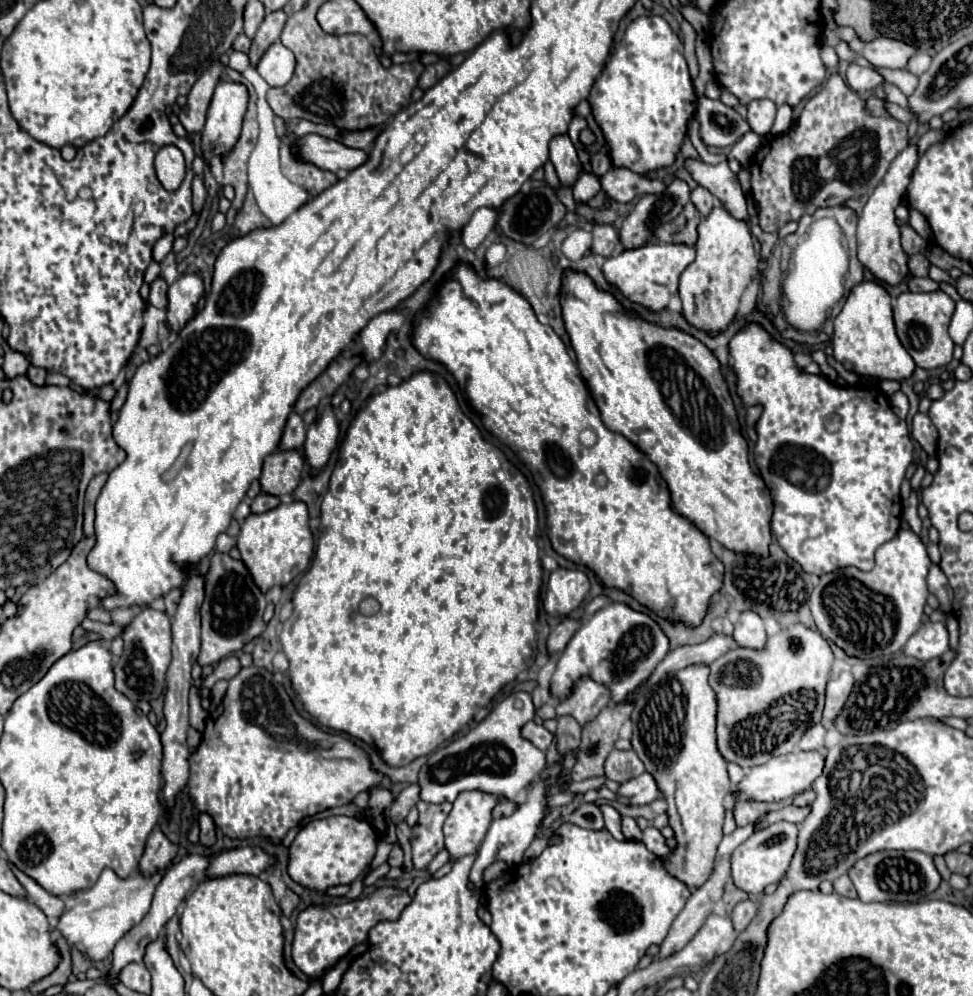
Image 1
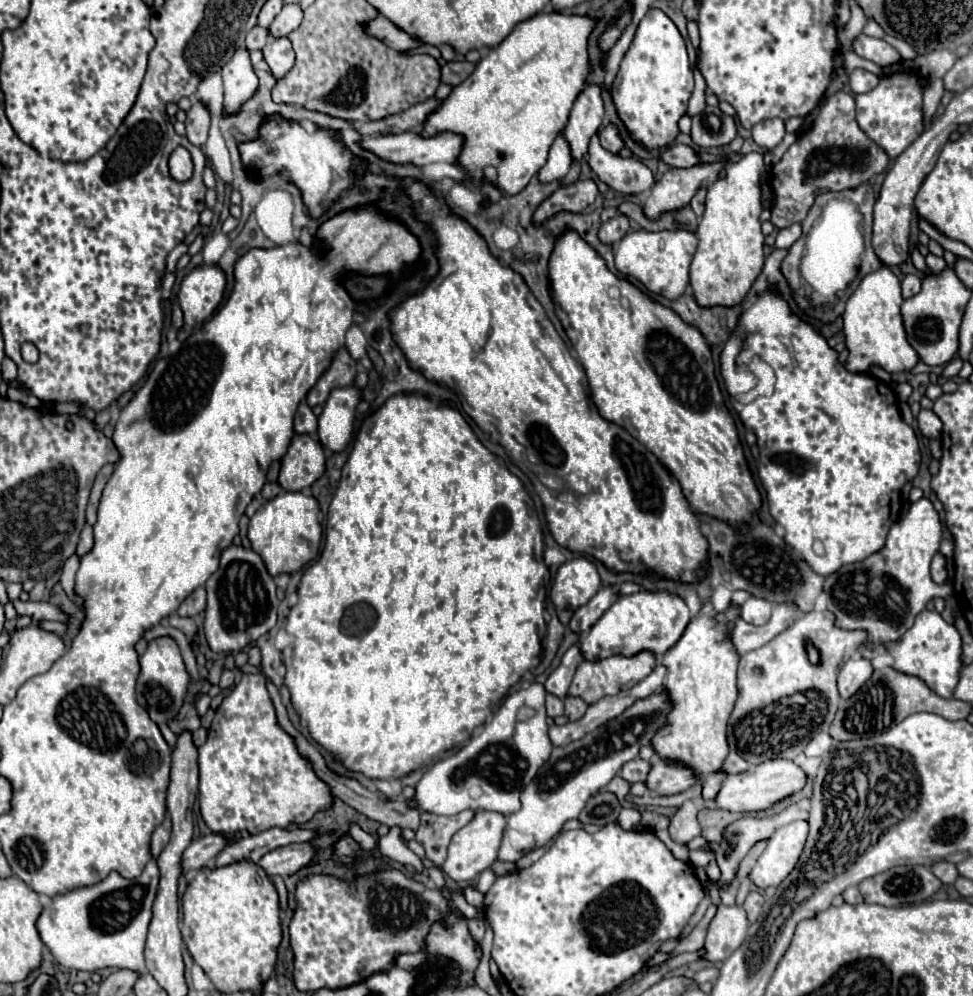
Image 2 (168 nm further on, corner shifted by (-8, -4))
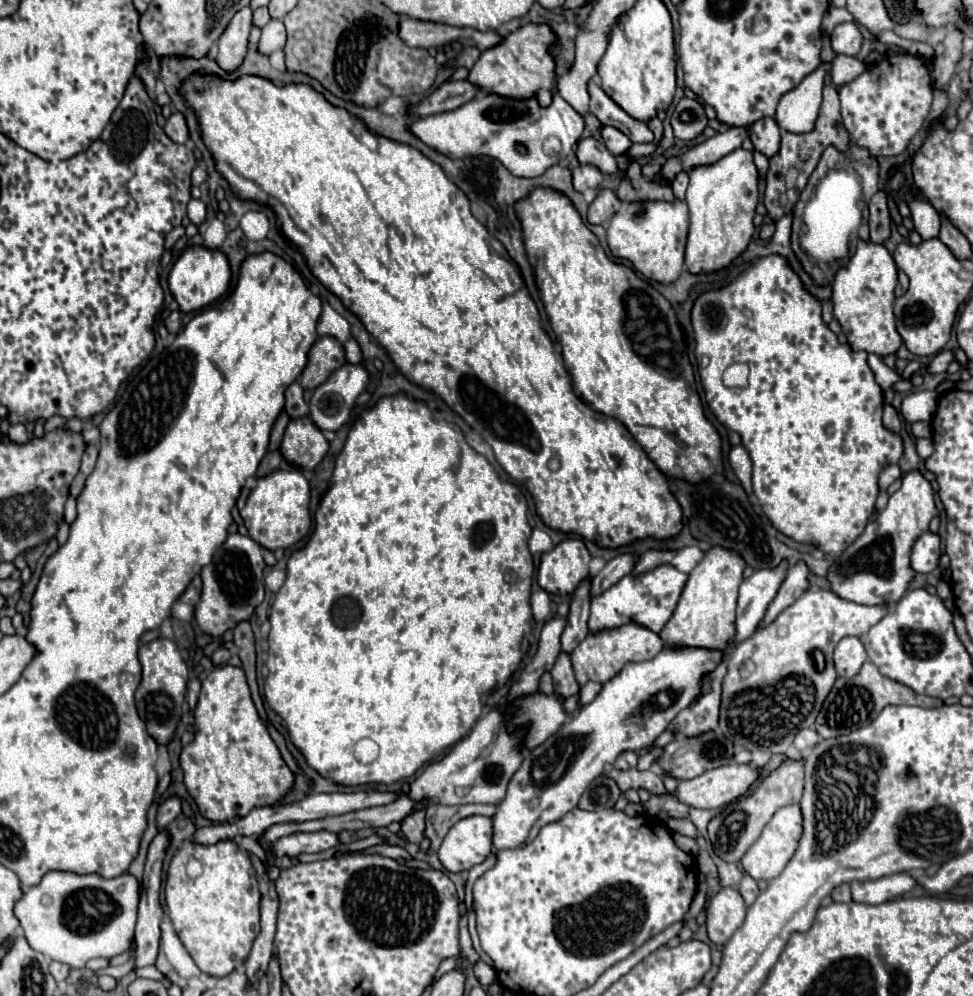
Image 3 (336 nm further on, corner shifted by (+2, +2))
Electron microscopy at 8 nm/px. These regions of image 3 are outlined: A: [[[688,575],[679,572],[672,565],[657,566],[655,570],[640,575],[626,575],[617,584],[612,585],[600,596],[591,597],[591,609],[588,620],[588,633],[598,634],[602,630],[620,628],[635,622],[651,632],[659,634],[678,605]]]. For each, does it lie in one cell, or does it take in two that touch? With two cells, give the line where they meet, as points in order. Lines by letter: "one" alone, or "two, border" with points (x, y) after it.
A: one

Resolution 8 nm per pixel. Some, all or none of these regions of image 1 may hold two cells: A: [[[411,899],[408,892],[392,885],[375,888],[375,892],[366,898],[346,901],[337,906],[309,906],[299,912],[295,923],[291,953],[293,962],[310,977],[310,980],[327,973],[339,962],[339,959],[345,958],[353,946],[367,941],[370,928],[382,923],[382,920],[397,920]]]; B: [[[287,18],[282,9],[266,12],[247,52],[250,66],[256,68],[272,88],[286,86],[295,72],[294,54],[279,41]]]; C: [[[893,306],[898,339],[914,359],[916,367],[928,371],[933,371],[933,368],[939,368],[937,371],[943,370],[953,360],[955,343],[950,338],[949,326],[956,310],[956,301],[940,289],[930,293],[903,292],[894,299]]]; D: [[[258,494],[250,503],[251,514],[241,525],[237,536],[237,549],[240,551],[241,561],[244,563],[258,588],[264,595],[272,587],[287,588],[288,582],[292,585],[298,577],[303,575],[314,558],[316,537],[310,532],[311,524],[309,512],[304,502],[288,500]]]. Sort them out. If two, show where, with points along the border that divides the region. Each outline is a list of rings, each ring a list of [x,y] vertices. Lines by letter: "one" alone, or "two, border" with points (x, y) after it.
A: one
B: two, border (278, 41), (275, 41), (261, 55), (255, 65), (256, 67)
C: one
D: two, border (283, 501), (266, 511), (251, 513)

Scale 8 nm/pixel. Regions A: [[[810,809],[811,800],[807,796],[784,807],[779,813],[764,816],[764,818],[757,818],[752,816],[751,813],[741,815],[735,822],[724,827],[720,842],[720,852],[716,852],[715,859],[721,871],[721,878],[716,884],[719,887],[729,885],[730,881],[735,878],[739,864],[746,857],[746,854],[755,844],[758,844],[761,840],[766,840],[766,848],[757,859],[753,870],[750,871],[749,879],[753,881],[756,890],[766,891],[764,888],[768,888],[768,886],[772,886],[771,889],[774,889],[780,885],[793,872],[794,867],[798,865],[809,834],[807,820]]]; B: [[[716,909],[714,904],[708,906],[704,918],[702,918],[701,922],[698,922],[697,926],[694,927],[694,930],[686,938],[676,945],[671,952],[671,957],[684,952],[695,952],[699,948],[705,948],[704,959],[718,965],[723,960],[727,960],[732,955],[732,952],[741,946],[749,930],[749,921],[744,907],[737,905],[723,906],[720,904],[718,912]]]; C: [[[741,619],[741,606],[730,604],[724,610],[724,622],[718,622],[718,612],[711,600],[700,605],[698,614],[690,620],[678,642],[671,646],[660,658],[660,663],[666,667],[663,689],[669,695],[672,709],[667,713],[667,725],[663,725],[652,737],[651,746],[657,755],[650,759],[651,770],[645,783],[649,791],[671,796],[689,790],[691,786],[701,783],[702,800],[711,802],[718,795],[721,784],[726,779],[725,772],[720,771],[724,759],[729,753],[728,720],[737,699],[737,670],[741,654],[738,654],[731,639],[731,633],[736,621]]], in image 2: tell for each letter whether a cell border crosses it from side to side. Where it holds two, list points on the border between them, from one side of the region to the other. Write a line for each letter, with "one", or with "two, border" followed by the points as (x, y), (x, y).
A: two, border (806, 820), (796, 819), (790, 821), (780, 827), (766, 840)
B: two, border (716, 911), (709, 921), (703, 947)
C: two, border (657, 755), (690, 766), (698, 775), (699, 782)

